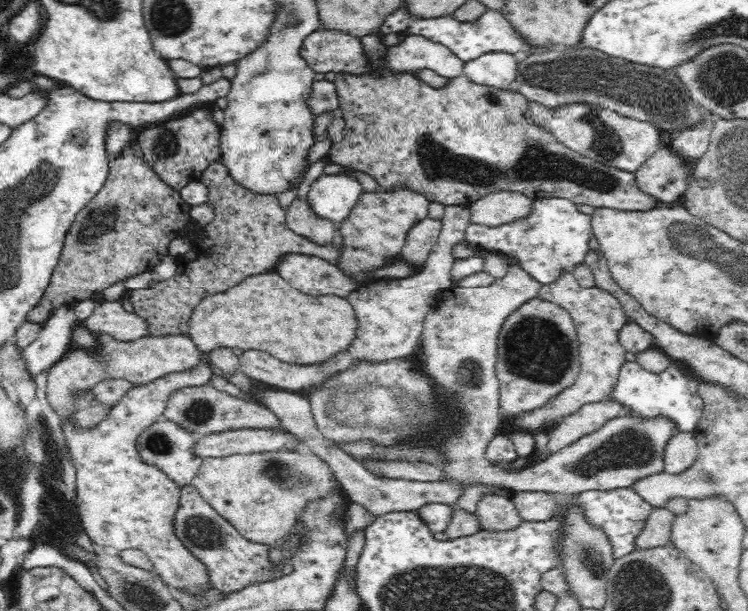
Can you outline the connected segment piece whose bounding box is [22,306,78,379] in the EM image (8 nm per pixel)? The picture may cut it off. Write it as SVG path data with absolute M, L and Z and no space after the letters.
M62 306L53 310L42 323L38 338L22 349L23 362L32 379L42 371L62 360L64 352L70 348L76 315L72 306Z

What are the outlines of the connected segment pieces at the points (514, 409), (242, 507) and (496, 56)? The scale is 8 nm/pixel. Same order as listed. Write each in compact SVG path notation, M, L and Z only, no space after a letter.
M528 300L506 318L498 335L496 377L500 411L507 416L534 411L574 384L581 361L574 321L564 308L540 300Z
M307 449L204 458L191 485L238 533L254 543L269 546L301 527L297 520L310 502L324 498L334 489L344 492L328 464Z
M489 52L464 64L464 75L479 85L512 90L518 57L507 52Z

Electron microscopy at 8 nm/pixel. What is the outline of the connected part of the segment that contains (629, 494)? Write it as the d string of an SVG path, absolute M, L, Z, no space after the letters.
M630 487L617 488L614 490L593 490L584 491L575 496L576 498L569 499L568 508L578 507L583 508L584 517L600 527L606 537L610 539L610 547L614 553L614 560L622 558L636 550L634 540L636 536L644 529L646 520L650 512L652 512L652 505L647 504L639 494L636 494Z

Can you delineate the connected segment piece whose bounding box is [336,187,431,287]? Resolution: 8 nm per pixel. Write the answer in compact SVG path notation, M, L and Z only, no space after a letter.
M406 187L393 191L378 189L375 192L364 191L351 210L350 216L338 224L338 237L342 242L342 254L336 265L342 273L355 280L358 287L376 279L375 271L401 255L410 229L420 220L428 218L430 204L422 193Z

